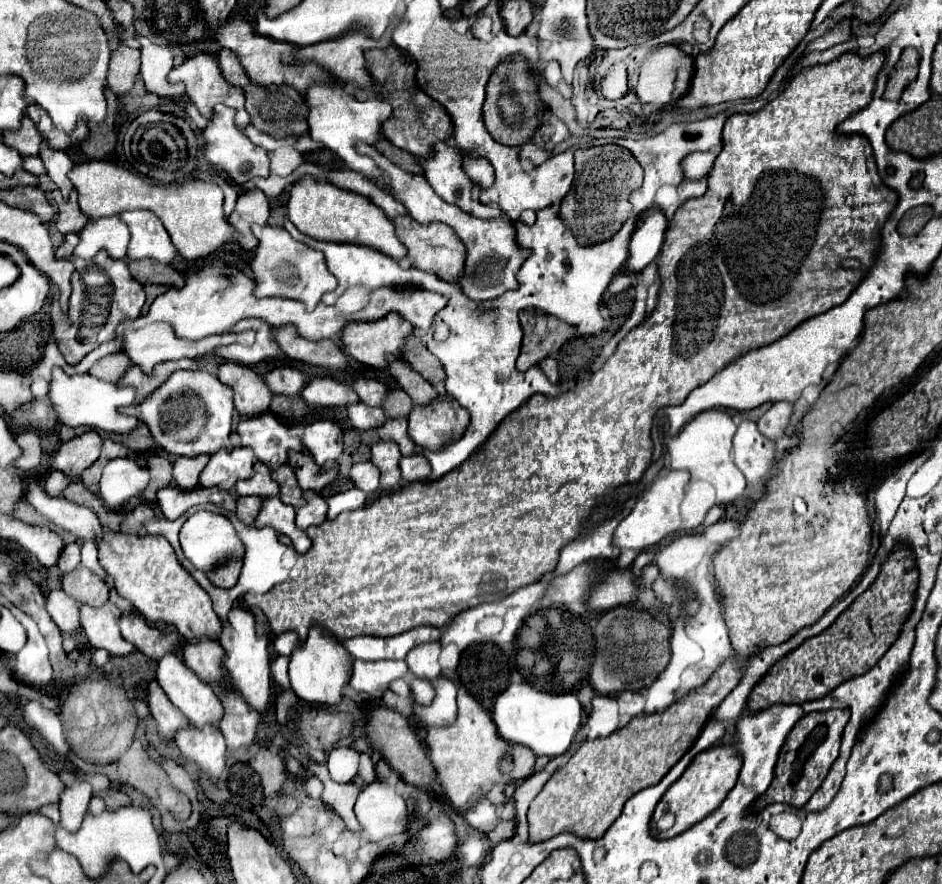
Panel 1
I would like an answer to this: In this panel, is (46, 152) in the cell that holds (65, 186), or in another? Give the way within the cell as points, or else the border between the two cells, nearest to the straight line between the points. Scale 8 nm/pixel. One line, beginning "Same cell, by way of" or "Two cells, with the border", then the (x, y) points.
Same cell, by way of (55, 169)

